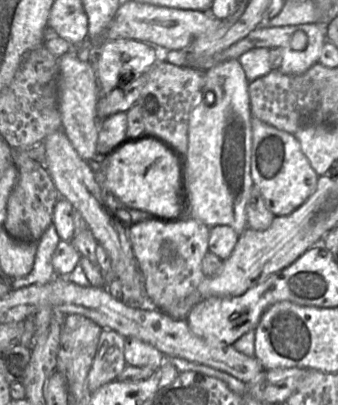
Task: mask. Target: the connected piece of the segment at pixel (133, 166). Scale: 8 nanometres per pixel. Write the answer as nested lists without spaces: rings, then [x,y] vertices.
[[[154,140],[129,143],[107,156],[106,190],[127,207],[155,216],[173,216],[178,212],[178,166],[173,155]]]

